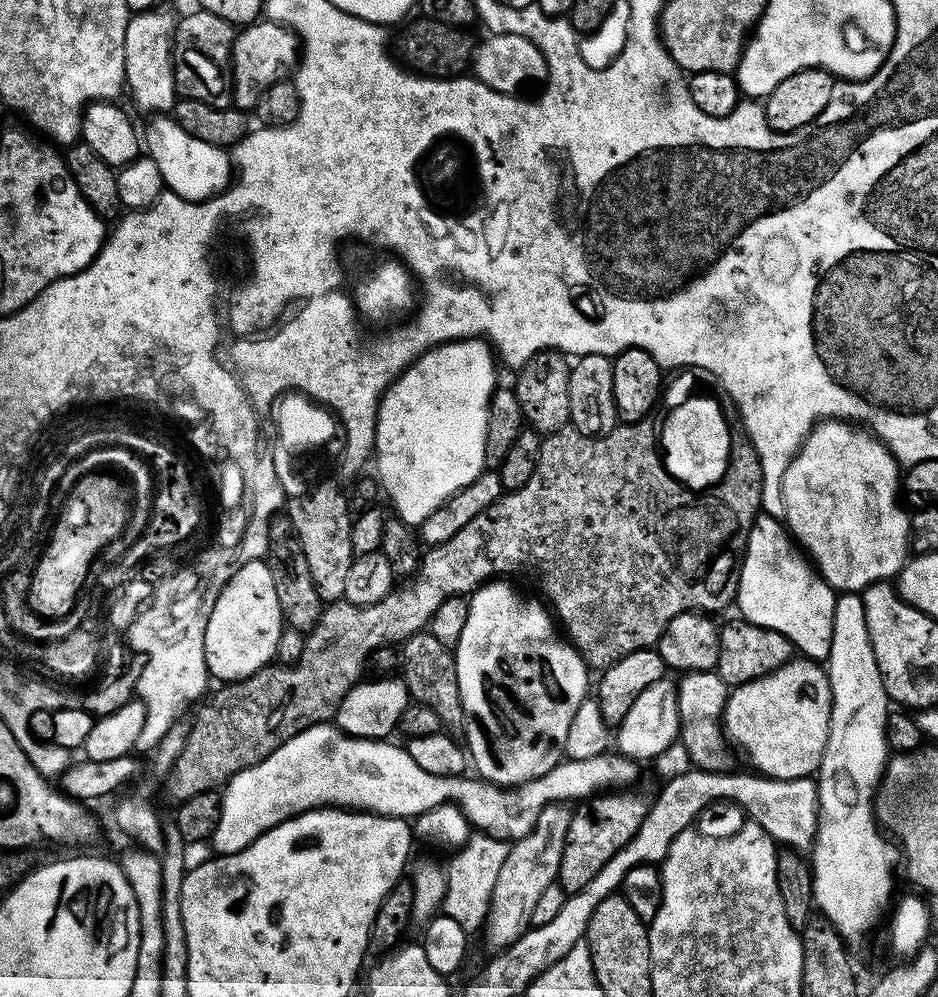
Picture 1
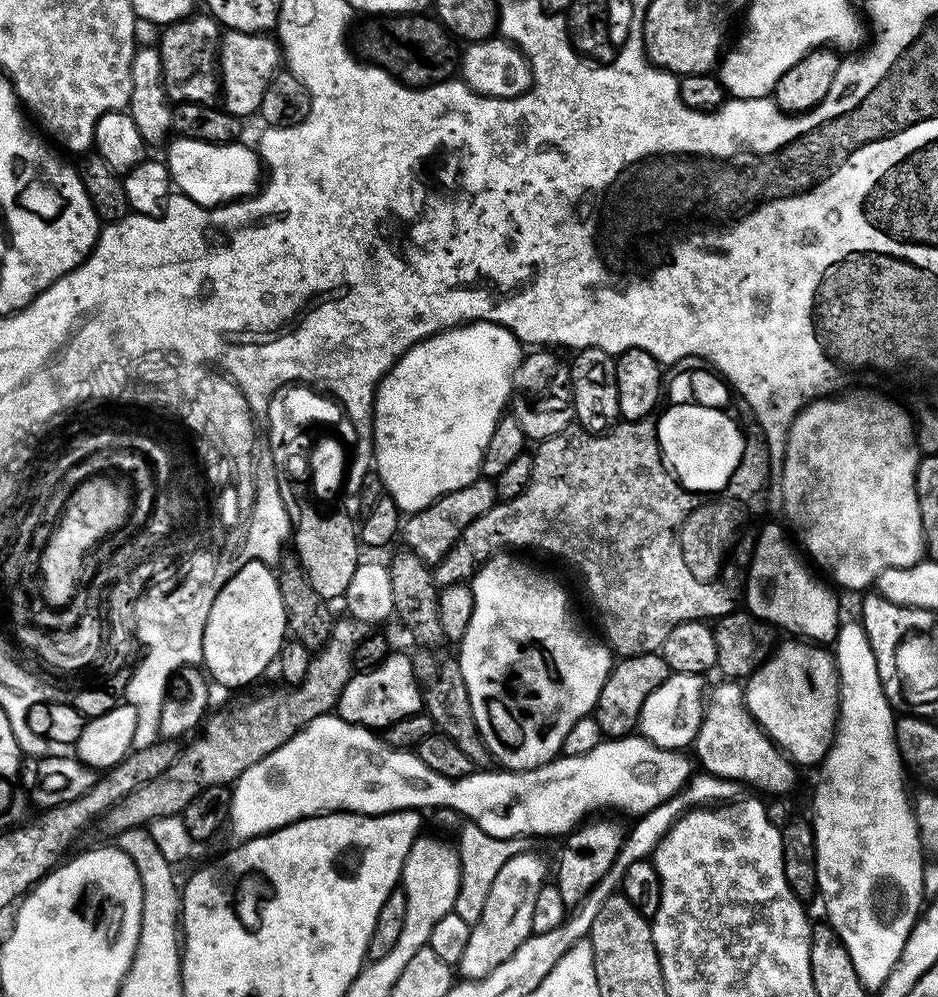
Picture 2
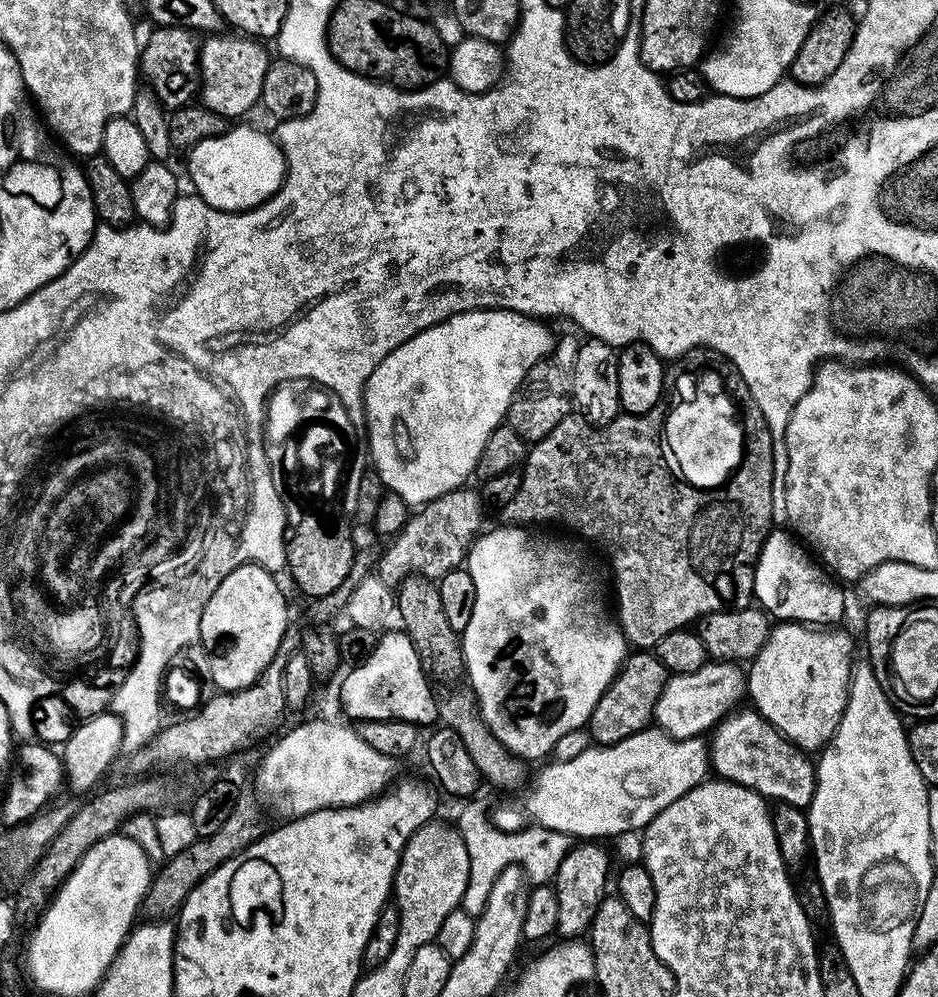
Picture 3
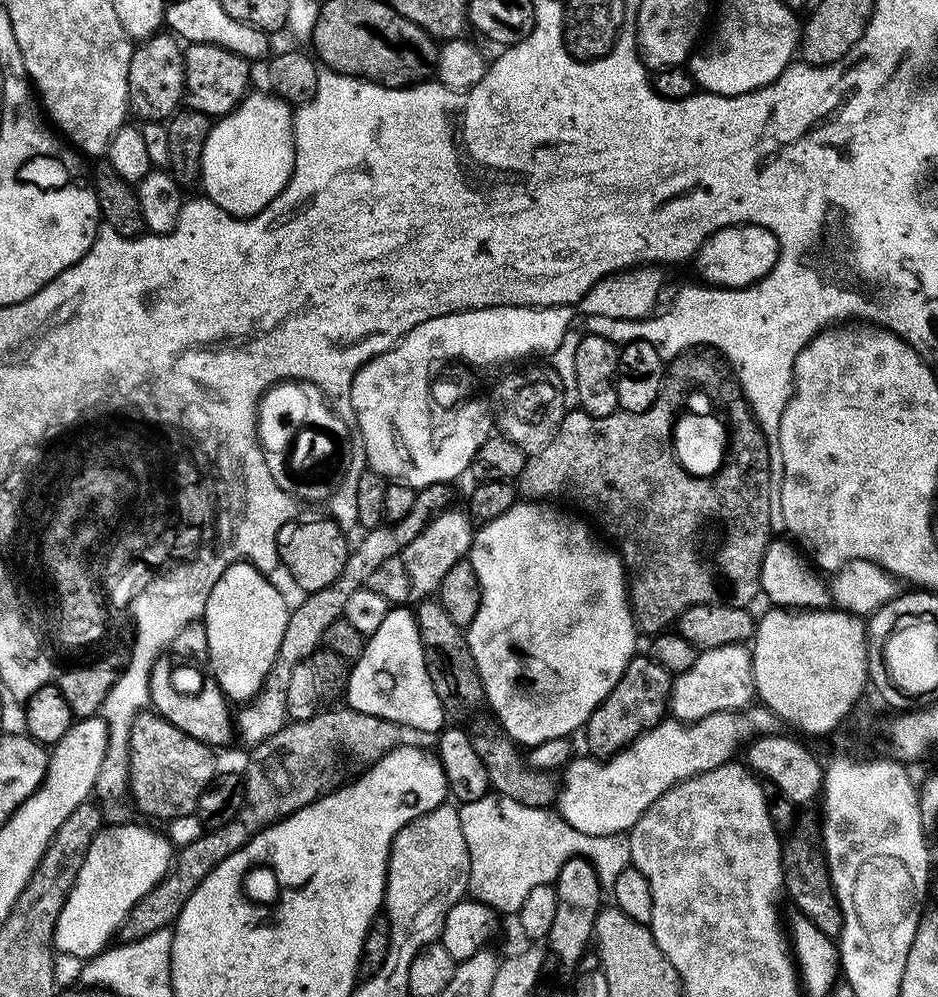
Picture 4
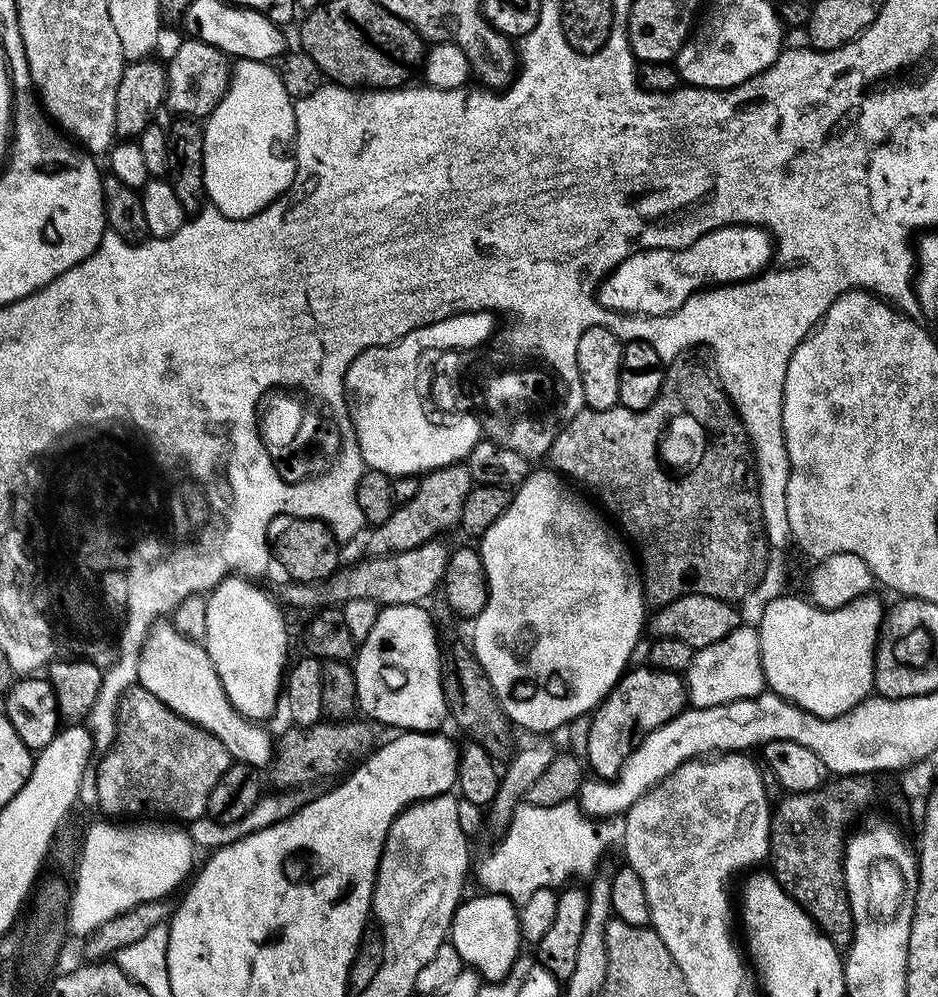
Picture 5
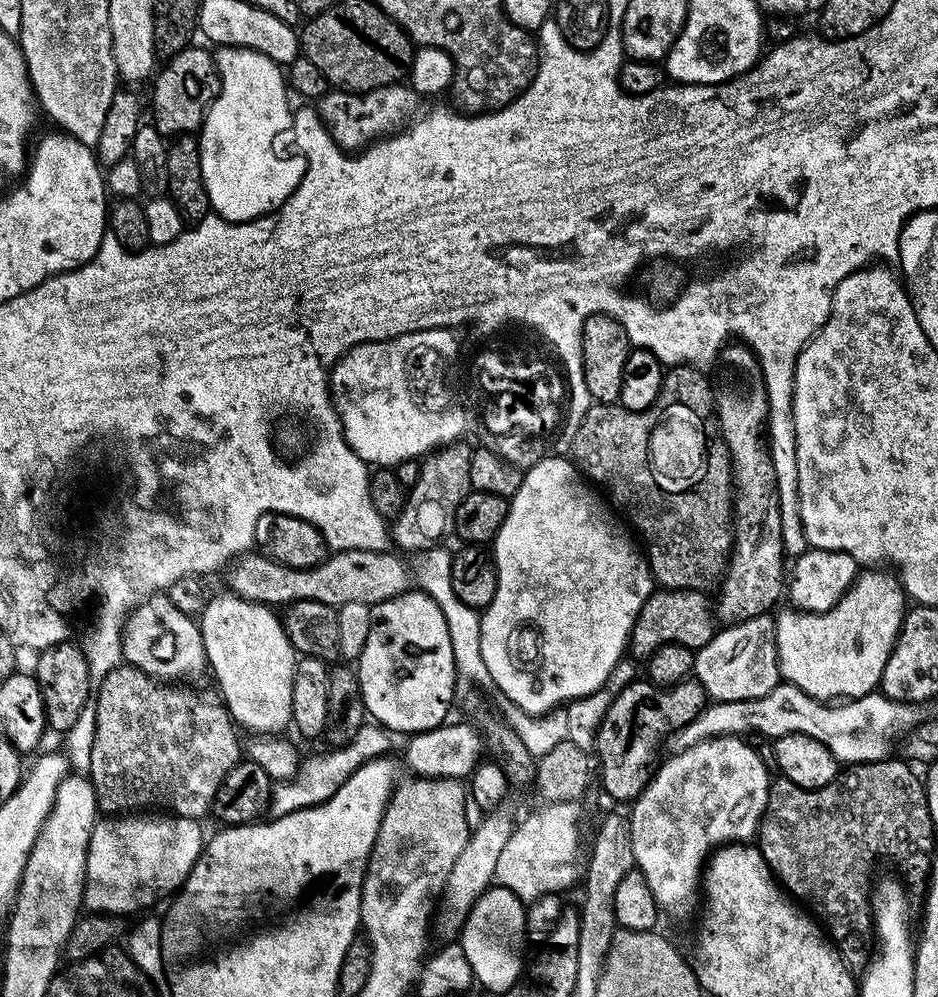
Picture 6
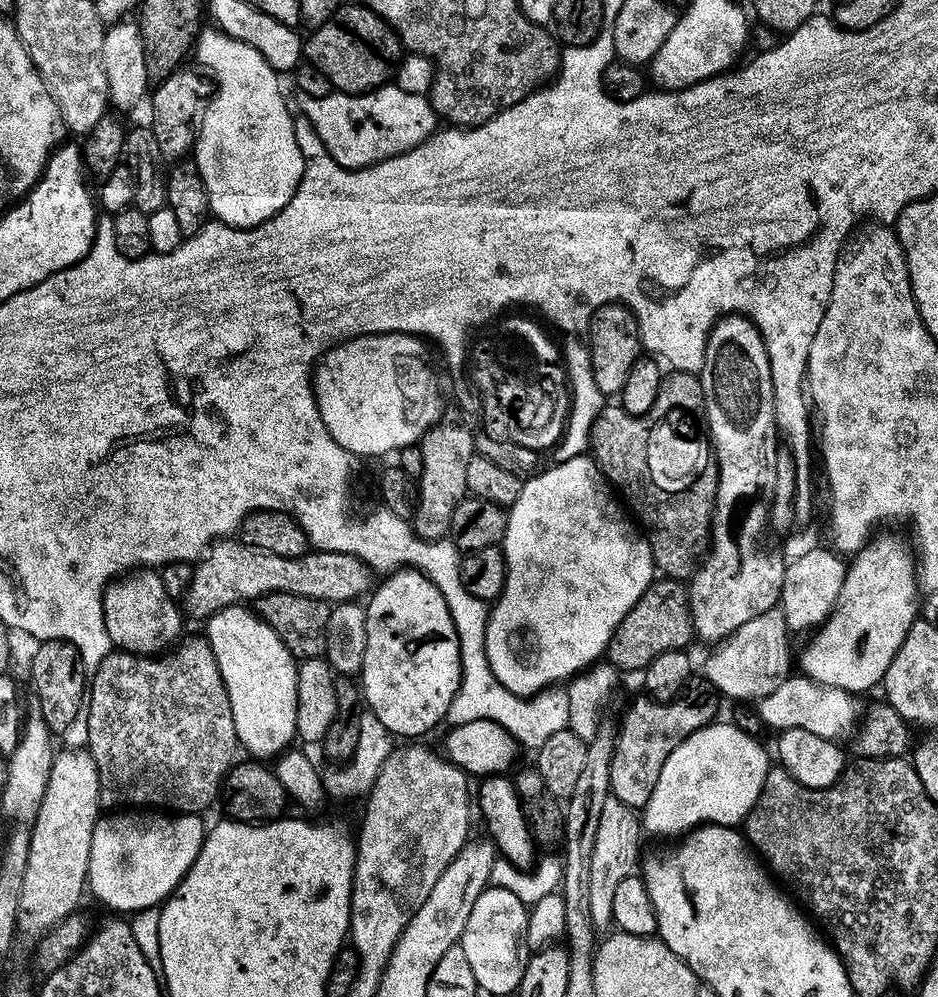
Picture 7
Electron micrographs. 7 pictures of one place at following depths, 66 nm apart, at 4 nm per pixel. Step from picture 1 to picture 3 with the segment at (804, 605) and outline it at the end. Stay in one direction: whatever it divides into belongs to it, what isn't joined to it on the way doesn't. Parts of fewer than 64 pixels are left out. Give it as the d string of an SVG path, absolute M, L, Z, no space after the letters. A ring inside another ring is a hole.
M769 531L760 547L752 574L755 603L767 612L773 621L832 626L835 625L832 624L835 620L844 616L844 592L839 588L841 585L801 547L791 531Z

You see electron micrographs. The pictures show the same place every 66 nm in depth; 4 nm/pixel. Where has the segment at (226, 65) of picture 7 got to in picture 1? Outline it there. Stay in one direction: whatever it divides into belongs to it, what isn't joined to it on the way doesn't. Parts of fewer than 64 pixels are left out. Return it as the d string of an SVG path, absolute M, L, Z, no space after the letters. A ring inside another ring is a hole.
M160 114L142 136L146 152L157 164L161 178L167 191L176 192L187 200L209 200L218 196L229 187L234 176L234 164L229 153L222 148L215 148L210 142L202 142L198 137L190 135L175 118L168 114Z

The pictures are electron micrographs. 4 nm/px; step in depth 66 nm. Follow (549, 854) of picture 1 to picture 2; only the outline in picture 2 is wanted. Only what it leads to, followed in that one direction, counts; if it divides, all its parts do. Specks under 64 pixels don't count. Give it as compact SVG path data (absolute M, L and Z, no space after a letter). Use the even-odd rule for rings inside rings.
M521 850L517 856L511 856L494 874L494 883L490 886L490 894L486 894L486 902L480 911L475 913L474 923L470 927L470 938L466 942L466 950L462 950L462 958L458 965L464 980L481 980L490 970L494 970L526 938L532 935L534 926L534 901L538 898L538 890L549 879L550 868L544 865L544 860L536 852Z

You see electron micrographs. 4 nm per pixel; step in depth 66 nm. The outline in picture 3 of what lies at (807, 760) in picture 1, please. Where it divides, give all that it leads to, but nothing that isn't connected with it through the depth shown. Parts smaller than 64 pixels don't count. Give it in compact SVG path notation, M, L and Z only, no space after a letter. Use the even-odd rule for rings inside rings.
M780 622L769 631L766 642L762 646L762 650L756 659L751 661L750 667L746 672L746 692L754 703L755 711L759 712L764 719L770 721L778 731L791 744L795 744L801 750L809 750L808 748L816 748L815 750L823 749L824 745L831 740L833 734L836 732L836 727L840 725L842 714L846 710L846 702L848 701L848 683L852 677L852 665L854 663L854 655L852 656L852 640L844 632L832 632L836 630L825 630L820 626L809 626L807 624L794 624L791 622Z

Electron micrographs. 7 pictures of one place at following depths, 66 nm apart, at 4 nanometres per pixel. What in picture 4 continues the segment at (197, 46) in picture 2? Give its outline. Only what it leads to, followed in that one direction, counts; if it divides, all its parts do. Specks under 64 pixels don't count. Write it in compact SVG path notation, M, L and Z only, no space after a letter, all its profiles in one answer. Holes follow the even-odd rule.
M157 34L141 40L132 49L129 66L128 106L140 122L164 122L181 107L184 100L184 48L171 34Z

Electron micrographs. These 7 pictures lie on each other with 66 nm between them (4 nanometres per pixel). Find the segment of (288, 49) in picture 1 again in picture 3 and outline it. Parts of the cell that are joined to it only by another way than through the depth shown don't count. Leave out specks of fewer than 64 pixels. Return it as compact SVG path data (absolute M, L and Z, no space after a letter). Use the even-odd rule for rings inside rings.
M212 34L200 45L199 103L225 118L244 118L252 107L260 104L262 82L270 63L270 55L261 41L244 34Z

